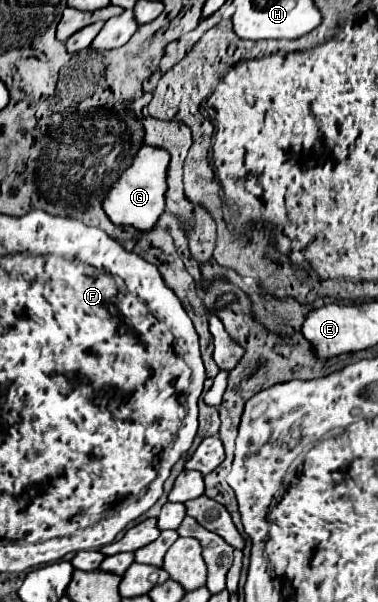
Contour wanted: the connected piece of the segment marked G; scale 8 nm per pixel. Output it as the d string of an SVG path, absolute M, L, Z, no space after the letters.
M141 145L141 149L133 155L133 163L129 169L121 173L121 177L111 185L103 199L103 211L115 225L131 225L137 231L151 231L159 217L165 211L165 191L167 191L167 167L171 155L165 149L157 149L153 145Z

